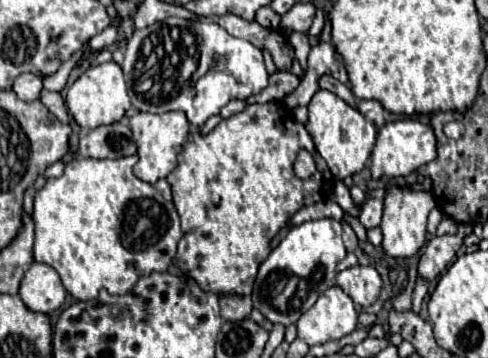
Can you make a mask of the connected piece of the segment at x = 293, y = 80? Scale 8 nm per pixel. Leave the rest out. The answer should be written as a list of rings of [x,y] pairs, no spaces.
[[[277,72],[273,76],[269,76],[269,86],[265,90],[261,90],[259,94],[247,98],[247,104],[265,104],[265,102],[281,102],[285,100],[293,90],[297,90],[299,86],[299,78],[293,76],[291,72]]]

